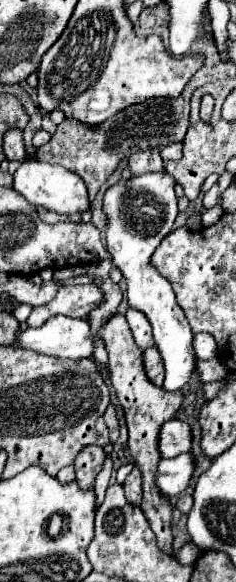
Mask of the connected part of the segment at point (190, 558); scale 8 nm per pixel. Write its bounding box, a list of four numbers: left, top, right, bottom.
[175,543,201,565]

